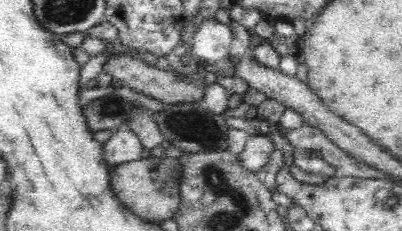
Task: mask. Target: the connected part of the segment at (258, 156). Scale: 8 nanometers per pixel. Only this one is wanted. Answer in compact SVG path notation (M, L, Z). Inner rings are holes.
M255 135L248 137L241 153L236 154L236 160L243 169L257 174L267 165L273 151L275 146L269 136Z

